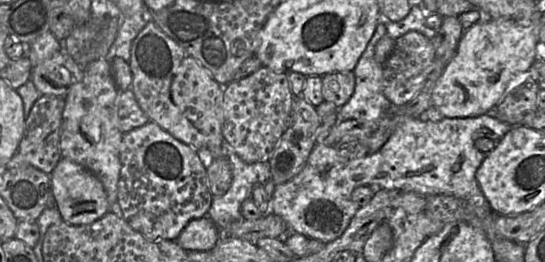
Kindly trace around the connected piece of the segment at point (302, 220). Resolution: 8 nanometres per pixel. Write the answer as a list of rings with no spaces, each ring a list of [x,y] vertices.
[[[493,113],[476,117],[441,118],[440,120],[409,118],[396,127],[393,134],[377,152],[368,153],[365,157],[356,159],[342,157],[334,145],[316,143],[304,168],[287,182],[275,185],[270,211],[285,221],[289,231],[317,239],[324,244],[340,237],[348,227],[360,207],[351,199],[351,194],[356,187],[364,185],[375,189],[412,191],[425,197],[439,194],[454,196],[466,200],[473,208],[482,208],[492,212],[476,179],[476,171],[486,154],[477,149],[475,142],[483,137],[499,142],[511,128],[511,125],[501,121]]]

